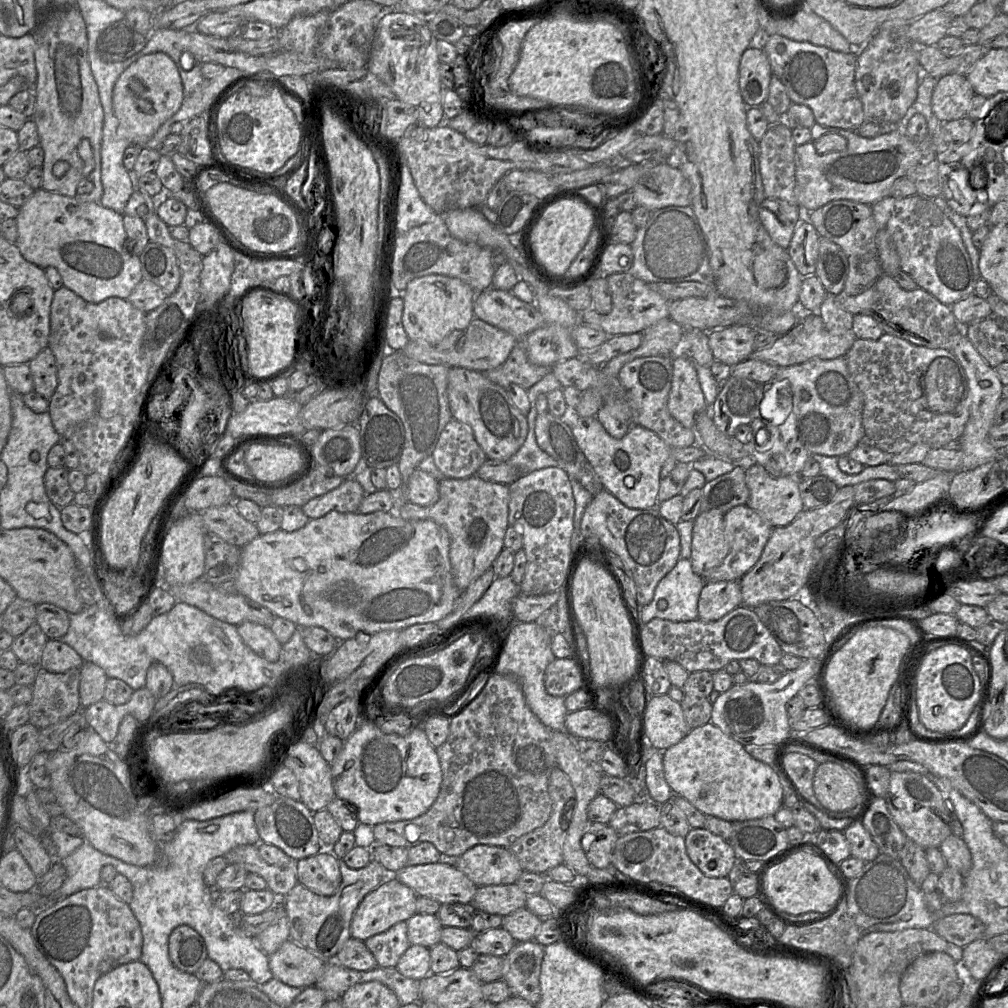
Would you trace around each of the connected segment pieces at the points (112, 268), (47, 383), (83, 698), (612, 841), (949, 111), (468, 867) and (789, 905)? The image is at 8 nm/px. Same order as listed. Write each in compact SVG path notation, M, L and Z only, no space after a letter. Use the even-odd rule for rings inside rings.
M39 188L19 208L16 222L18 238L15 244L21 255L42 269L55 267L62 277L63 285L89 303L100 303L110 297L127 299L143 279L140 258L128 250L123 215L100 203L77 201Z
M44 348L28 364L33 376L34 391L50 400L58 385L56 359L52 350Z
M84 662L80 669L79 698L82 708L103 699L107 682L105 671L92 662Z
M590 823L582 836L581 846L591 866L604 869L611 865L618 834L608 824Z
M947 74L937 79L932 93L932 110L941 122L967 116L975 92L966 75Z
M476 845L460 857L442 854L439 862L456 866L478 887L514 884L523 873L511 851L498 846Z
M808 851L796 852L770 868L765 877L765 888L774 906L789 915L824 912L835 903L839 892L838 881L823 860Z

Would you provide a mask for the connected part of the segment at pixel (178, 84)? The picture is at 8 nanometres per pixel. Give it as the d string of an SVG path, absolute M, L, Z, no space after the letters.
M163 52L140 57L117 79L112 100L114 114L127 131L130 145L146 146L160 126L177 113L183 103L184 88L175 62Z

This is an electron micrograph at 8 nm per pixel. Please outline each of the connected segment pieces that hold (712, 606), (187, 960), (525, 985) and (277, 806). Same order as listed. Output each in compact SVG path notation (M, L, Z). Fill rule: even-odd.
M738 580L706 582L698 600L698 619L716 621L742 605Z
M187 925L177 926L168 939L169 958L179 970L195 974L208 958L202 936Z
M535 940L516 942L504 957L502 979L509 987L511 996L518 996L533 1005L541 998L540 971L544 946Z
M278 796L271 805L255 811L254 821L261 842L280 848L294 860L316 855L322 848L322 841L318 836L313 812L302 801Z

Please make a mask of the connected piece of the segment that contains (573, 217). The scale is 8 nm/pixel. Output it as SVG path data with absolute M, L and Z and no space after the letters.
M563 199L549 206L530 236L530 245L543 272L562 278L587 243L593 223L591 210L576 199Z

